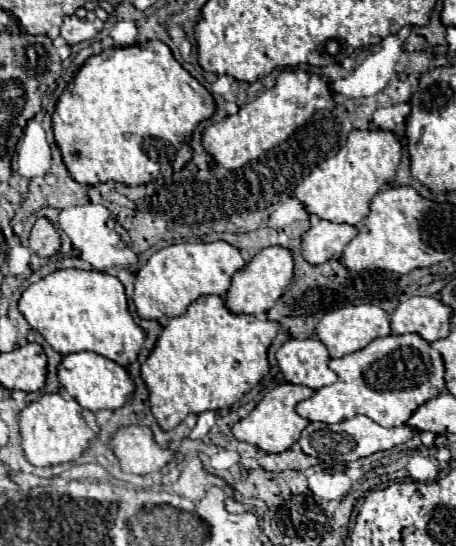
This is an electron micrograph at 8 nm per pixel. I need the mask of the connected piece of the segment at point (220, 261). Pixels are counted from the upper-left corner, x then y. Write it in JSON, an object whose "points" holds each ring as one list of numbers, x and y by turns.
{"points":[[227,242,209,244,173,244,155,252,143,268,137,270,133,302,137,314,143,320,167,320,181,316,187,306,199,296,223,296,229,290,231,276,245,266,245,260,237,248]]}

